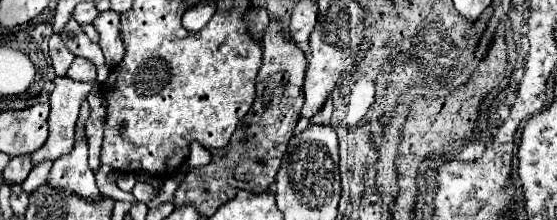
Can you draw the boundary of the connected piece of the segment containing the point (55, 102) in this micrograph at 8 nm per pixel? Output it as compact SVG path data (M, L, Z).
M57 77L55 79L55 89L53 89L53 93L49 97L49 105L51 105L51 113L49 113L49 139L45 141L45 145L41 149L37 149L31 155L33 167L43 163L43 161L55 161L55 159L59 159L61 155L65 155L65 153L69 153L73 149L73 143L75 143L75 123L77 123L77 117L79 117L81 101L95 87L97 85L93 85L93 83L77 83L77 81L71 81L69 77Z

